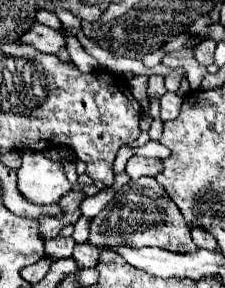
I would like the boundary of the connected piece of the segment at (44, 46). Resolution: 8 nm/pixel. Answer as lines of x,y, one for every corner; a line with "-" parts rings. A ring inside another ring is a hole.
33,24
21,38
19,38
21,44
29,44
33,46
35,50
39,52
45,52
45,54
57,54
59,48
65,46
65,36
61,30
51,30
43,24

